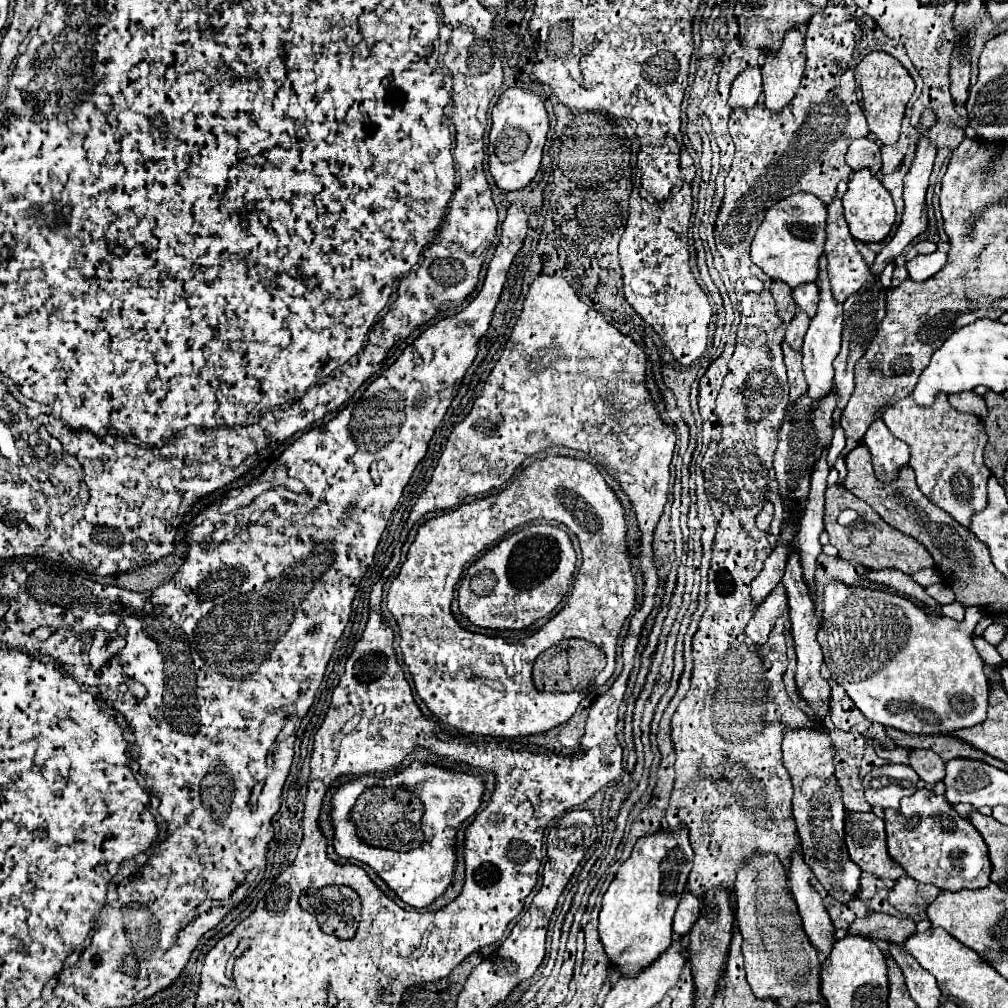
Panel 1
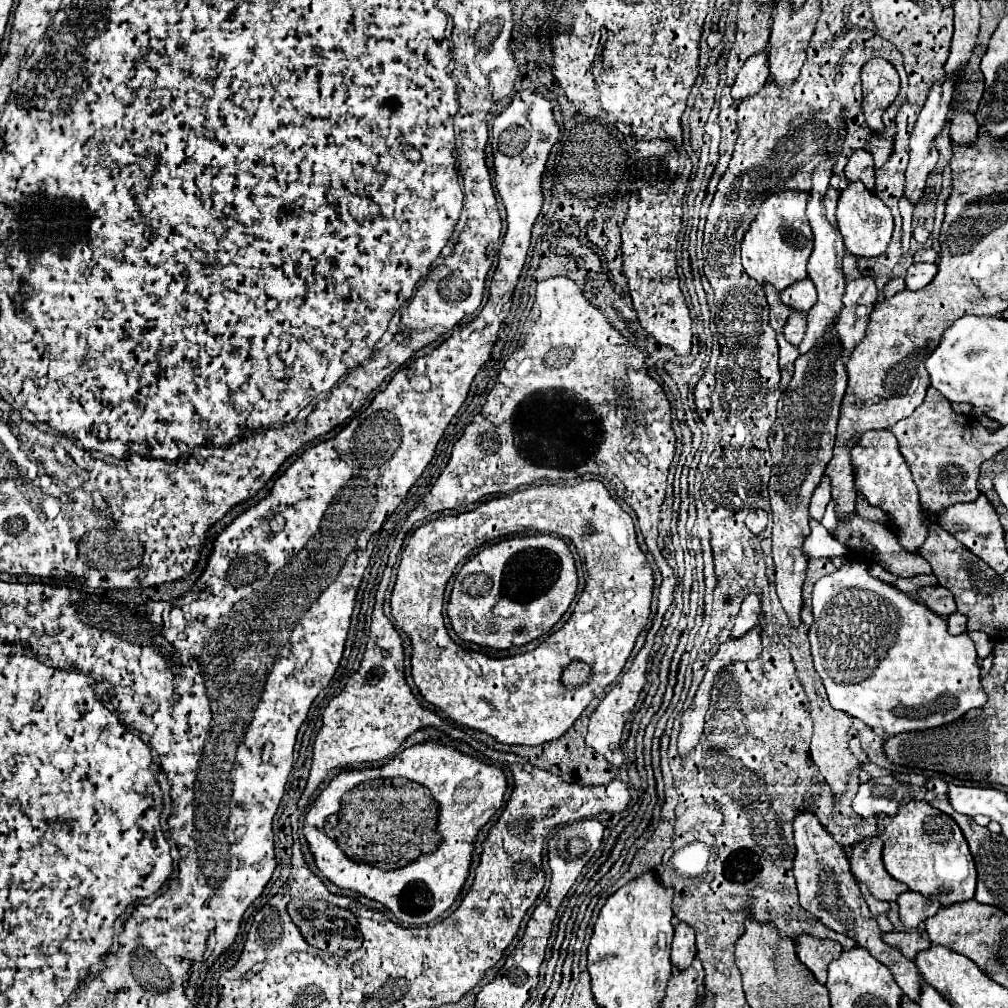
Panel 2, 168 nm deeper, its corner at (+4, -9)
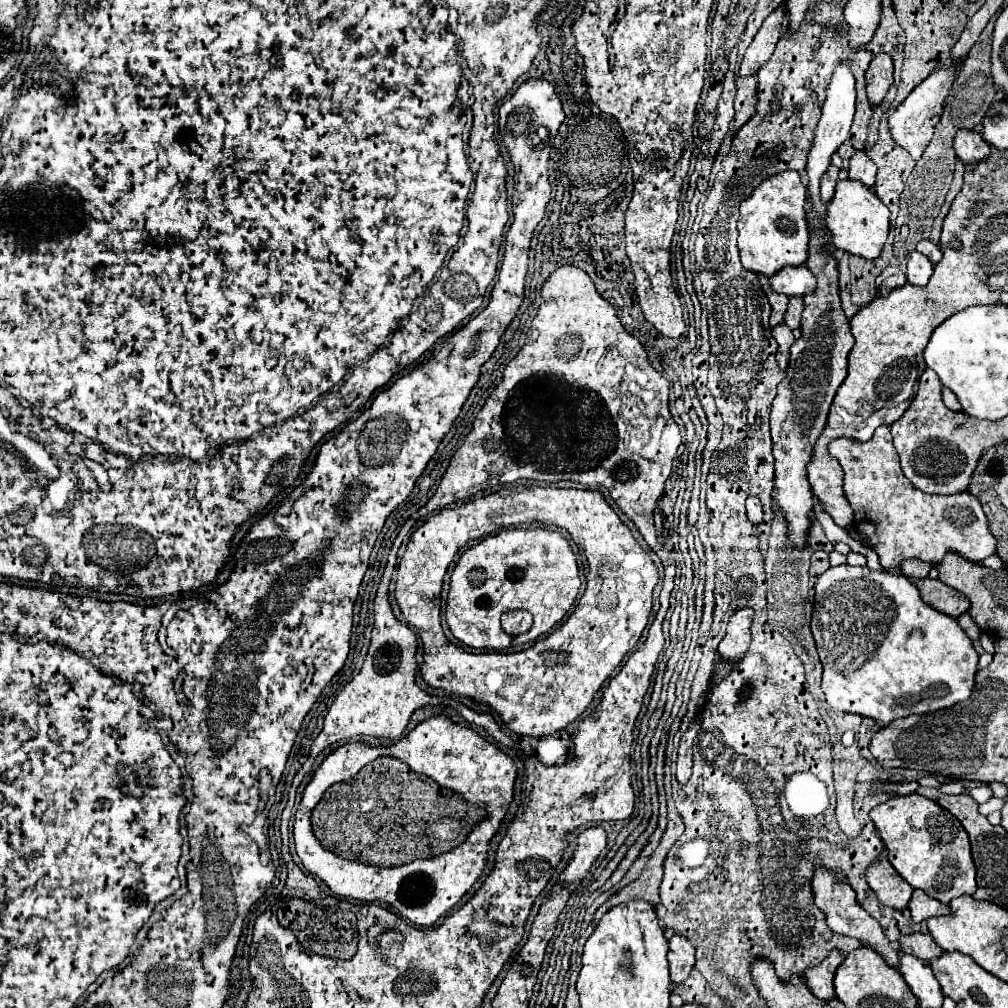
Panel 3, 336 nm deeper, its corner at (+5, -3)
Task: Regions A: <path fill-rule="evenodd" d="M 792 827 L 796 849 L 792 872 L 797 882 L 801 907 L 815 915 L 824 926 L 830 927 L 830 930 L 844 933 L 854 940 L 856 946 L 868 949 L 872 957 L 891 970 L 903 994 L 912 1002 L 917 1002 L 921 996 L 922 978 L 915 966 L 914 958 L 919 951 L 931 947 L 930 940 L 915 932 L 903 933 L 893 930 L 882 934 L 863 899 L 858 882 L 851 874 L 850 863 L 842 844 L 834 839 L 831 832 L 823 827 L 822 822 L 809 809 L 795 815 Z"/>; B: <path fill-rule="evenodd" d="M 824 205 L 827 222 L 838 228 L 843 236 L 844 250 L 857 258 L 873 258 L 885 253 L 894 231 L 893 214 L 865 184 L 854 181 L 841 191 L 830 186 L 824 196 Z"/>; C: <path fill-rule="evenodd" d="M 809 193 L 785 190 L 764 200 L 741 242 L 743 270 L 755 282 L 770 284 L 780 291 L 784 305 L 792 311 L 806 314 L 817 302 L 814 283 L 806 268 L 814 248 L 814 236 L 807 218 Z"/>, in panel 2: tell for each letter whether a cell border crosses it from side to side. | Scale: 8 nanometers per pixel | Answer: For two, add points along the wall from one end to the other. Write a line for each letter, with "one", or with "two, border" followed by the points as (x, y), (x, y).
A: two, border (882, 934), (881, 938), (884, 942), (913, 960)
B: two, border (840, 191), (835, 210), (837, 227)
C: two, border (807, 279), (795, 282), (780, 292)

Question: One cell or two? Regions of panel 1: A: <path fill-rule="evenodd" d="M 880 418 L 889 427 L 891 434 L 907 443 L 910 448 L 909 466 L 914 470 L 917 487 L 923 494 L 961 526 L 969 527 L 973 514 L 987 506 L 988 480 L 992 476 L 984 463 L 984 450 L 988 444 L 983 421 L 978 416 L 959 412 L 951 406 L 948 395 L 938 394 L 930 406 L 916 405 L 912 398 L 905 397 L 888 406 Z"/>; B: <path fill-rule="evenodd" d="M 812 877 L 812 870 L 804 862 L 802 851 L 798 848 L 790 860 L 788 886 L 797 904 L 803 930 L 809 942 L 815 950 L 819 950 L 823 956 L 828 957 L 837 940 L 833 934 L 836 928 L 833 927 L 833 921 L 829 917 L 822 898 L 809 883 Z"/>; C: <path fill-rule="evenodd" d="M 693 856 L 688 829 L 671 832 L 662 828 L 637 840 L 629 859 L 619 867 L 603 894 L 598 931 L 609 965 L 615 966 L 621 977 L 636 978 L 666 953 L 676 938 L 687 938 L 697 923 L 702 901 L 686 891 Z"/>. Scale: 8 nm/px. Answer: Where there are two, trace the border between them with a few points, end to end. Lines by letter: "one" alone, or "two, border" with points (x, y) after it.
A: one
B: one
C: two, border (685, 890), (680, 897), (672, 919), (671, 930), (675, 938)

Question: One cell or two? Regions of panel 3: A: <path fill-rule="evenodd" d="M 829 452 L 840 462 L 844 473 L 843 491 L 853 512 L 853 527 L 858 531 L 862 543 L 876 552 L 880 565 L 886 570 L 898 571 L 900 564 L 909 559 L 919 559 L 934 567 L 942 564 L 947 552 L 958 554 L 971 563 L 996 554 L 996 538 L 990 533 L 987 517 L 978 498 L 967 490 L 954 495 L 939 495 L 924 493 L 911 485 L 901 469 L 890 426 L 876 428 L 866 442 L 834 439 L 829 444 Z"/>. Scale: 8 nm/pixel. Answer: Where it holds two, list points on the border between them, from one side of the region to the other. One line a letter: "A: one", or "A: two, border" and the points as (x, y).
A: one

